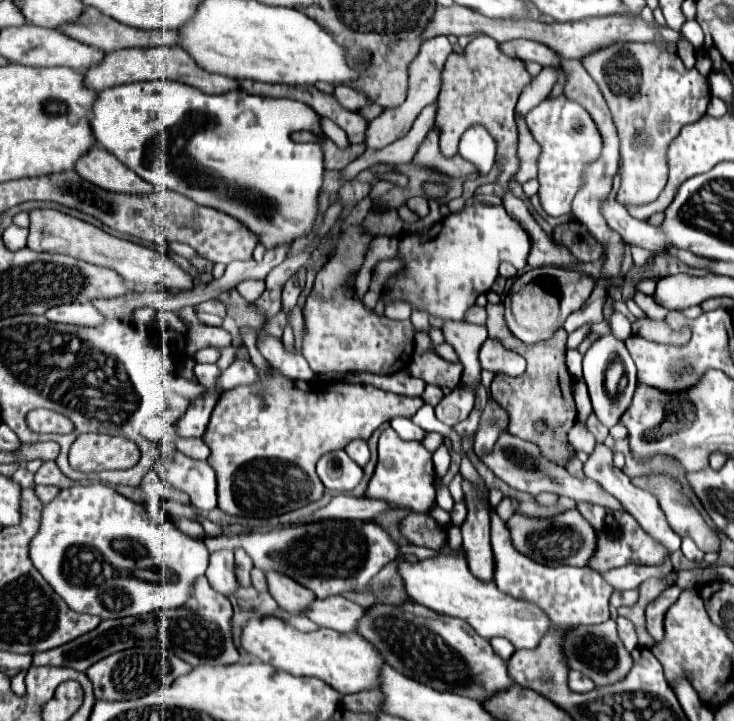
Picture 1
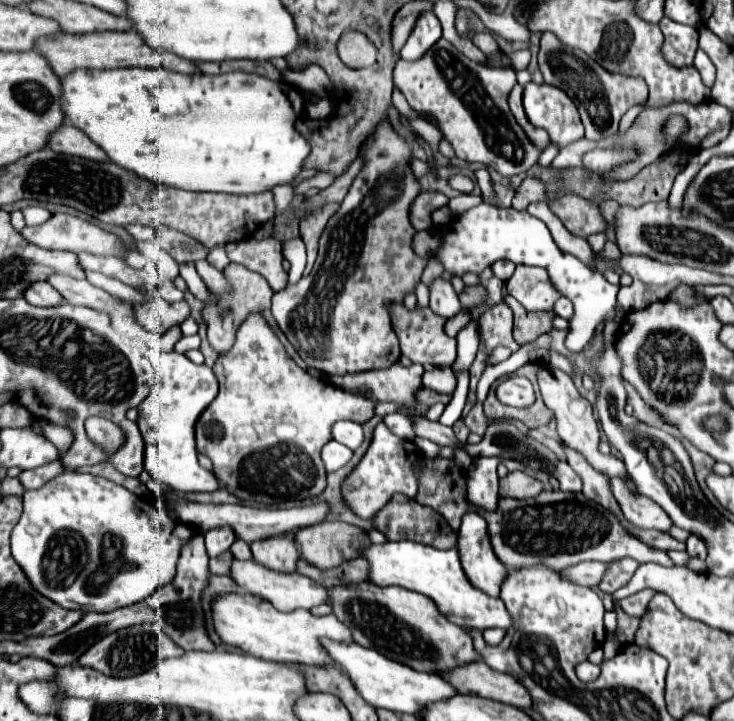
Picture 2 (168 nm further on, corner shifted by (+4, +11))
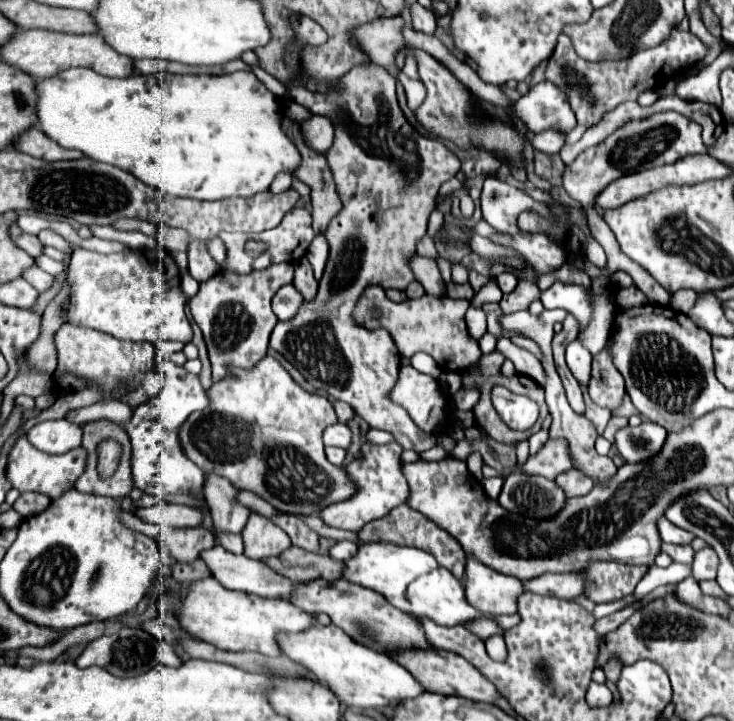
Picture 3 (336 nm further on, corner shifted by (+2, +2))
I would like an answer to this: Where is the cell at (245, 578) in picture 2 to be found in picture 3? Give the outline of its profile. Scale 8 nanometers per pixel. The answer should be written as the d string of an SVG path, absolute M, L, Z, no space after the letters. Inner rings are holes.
M214 545L208 551L202 551L200 559L208 565L212 577L224 585L226 589L234 589L234 591L246 591L246 593L256 593L260 597L270 597L270 599L282 599L286 593L292 591L292 581L278 575L276 571L272 571L268 565L264 565L262 561L254 561L246 555L234 555L226 549L222 549L220 545Z

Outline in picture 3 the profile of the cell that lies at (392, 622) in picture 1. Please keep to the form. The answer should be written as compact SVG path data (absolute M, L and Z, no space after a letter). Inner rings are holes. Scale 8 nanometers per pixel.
M344 579L334 581L334 585L330 585L328 581L306 581L306 585L298 585L298 593L294 593L292 603L310 615L328 613L332 623L340 627L346 635L384 655L392 655L394 649L406 649L406 647L426 649L428 647L422 627L412 615L400 609L394 609L380 593L348 583Z

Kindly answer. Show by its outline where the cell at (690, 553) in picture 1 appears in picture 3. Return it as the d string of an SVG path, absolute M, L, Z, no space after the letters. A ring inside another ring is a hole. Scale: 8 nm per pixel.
M706 547L696 553L694 563L692 563L692 577L696 581L716 579L716 569L718 569L718 555L714 553L714 549Z

